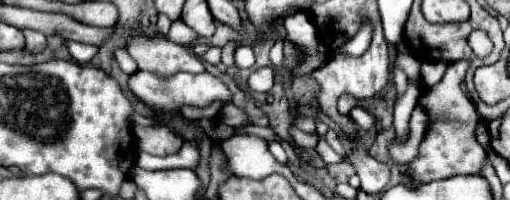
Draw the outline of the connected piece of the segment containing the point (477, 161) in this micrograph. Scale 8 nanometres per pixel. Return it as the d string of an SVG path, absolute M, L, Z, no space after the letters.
M457 60L447 64L447 72L443 80L431 88L425 88L419 106L427 112L427 130L419 144L419 154L407 164L407 176L411 182L427 184L433 180L445 180L457 174L479 174L481 164L485 160L485 148L475 140L475 128L479 124L479 116L471 100L461 92L461 80L469 68L469 60Z

